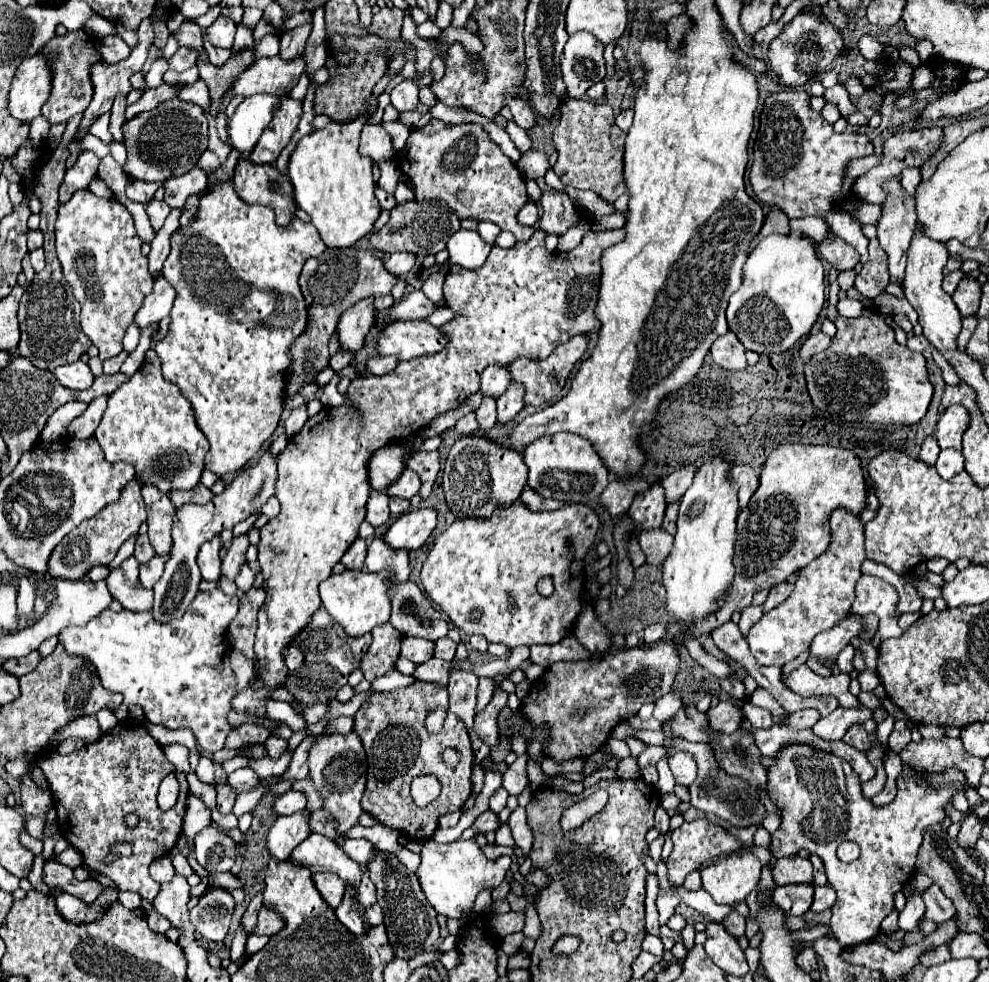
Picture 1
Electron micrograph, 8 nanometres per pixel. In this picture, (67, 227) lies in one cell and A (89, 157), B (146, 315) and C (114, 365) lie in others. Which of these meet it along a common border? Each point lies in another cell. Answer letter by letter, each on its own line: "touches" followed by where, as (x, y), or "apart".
A: touches (71, 195)
B: touches (143, 300)
C: touches (113, 356)

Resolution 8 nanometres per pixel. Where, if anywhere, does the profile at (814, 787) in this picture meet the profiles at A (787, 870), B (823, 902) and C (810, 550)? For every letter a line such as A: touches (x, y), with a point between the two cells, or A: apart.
A: touches (787, 856)
B: touches (835, 893)
C: apart

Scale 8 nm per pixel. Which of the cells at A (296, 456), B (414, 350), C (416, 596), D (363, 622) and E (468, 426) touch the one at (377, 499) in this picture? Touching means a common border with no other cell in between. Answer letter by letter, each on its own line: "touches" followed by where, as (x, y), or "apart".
A: touches (366, 504)
B: apart
C: apart
D: apart
E: apart

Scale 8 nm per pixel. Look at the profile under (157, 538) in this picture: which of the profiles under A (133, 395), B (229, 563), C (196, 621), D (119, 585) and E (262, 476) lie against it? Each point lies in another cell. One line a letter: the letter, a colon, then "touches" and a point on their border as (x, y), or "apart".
A: touches (155, 487)
B: apart
C: apart
D: apart
E: touches (170, 531)

